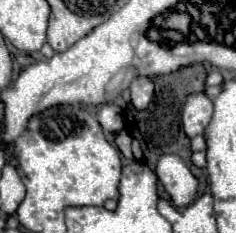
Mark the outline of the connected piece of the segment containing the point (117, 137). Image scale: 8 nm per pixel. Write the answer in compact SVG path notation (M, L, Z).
M122 129L122 131L116 131L114 133L114 137L112 137L112 141L116 143L116 147L120 149L120 153L126 157L126 159L132 159L132 151L130 151L130 141L132 141L132 137Z

